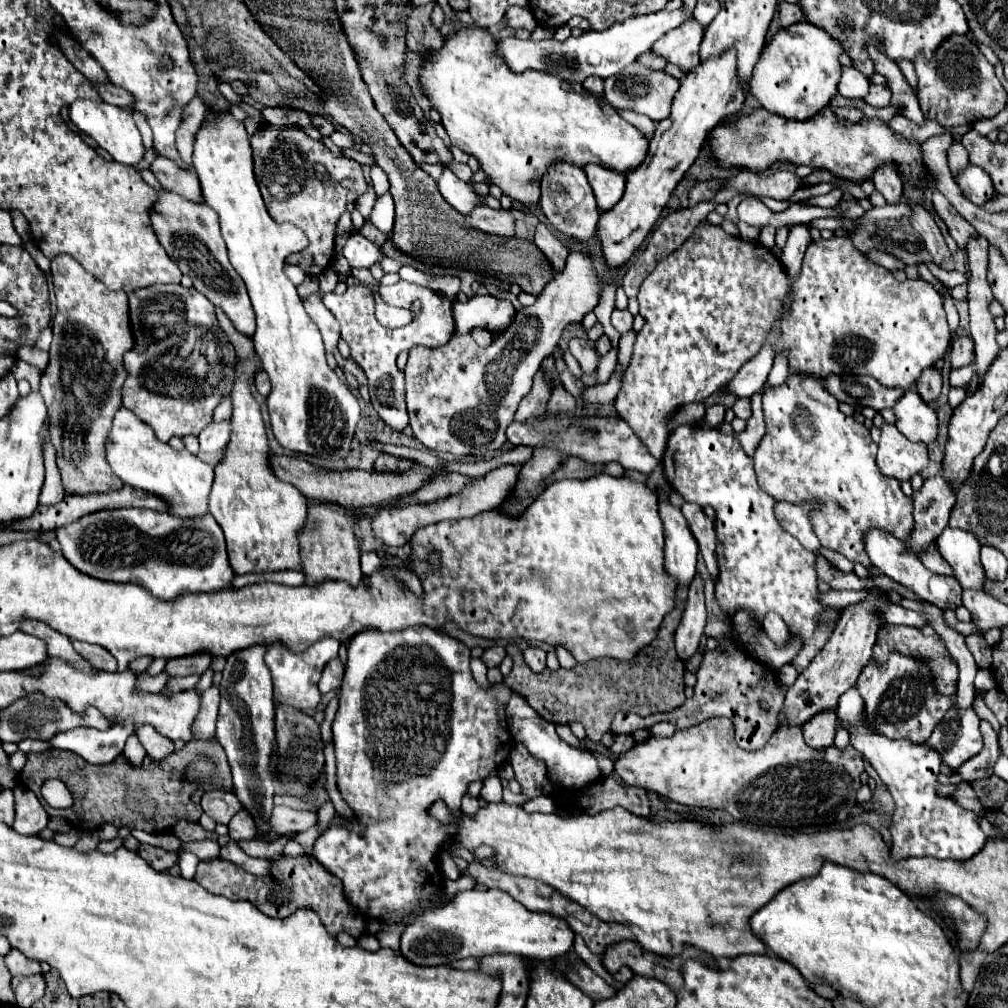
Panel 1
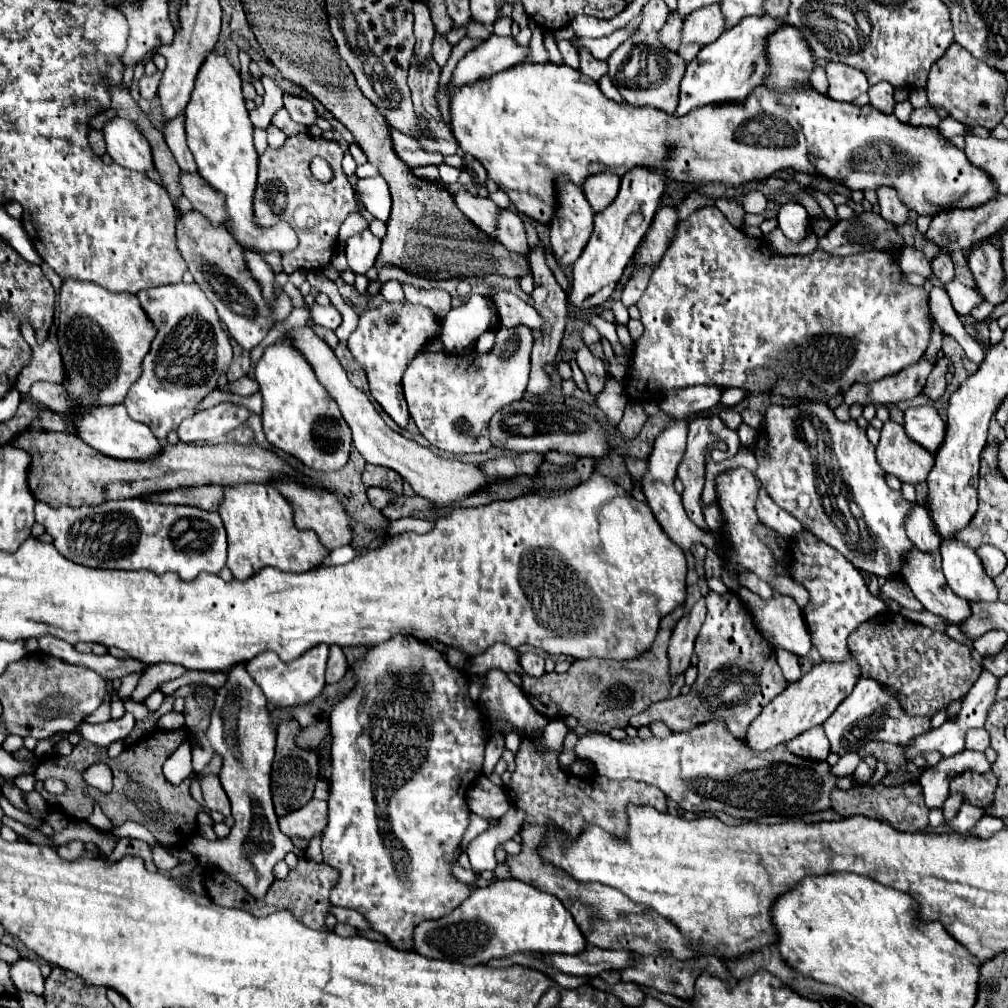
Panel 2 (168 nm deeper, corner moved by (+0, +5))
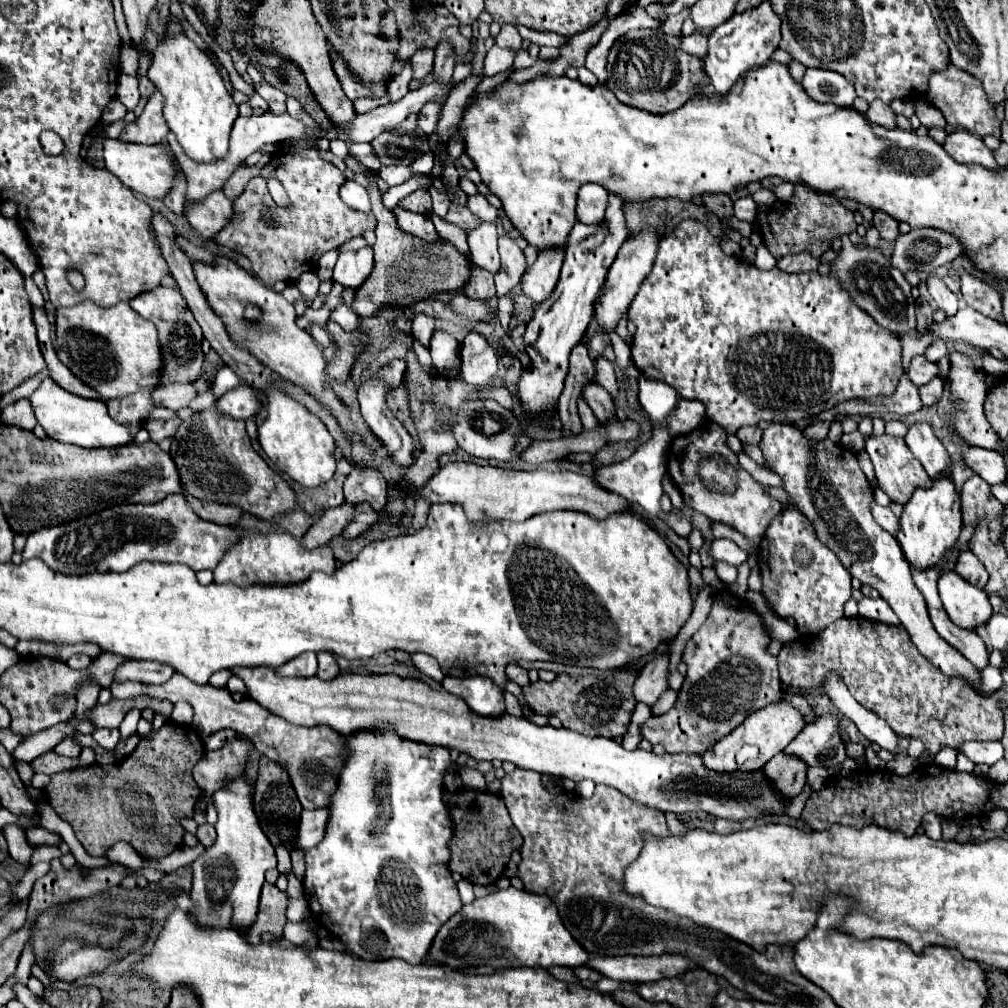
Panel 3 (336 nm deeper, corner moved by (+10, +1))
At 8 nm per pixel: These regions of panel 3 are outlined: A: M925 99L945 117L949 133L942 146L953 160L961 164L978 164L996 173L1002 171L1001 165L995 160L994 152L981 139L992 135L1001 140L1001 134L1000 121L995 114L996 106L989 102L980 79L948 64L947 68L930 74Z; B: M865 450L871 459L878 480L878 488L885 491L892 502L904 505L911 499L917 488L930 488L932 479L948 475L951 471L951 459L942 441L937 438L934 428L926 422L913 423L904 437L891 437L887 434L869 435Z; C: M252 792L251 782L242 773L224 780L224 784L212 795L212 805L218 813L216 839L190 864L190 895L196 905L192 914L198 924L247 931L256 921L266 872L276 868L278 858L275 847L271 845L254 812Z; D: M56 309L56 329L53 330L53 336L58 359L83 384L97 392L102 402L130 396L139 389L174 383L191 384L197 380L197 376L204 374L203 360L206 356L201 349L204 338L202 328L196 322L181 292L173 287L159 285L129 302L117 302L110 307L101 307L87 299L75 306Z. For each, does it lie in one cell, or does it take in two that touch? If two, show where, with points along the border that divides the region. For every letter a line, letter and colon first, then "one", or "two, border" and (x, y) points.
A: two, border (949, 130), (960, 129), (970, 131), (980, 137)
B: two, border (904, 437), (903, 441), (906, 447), (931, 479)
C: one
D: two, border (129, 302), (135, 311), (156, 328), (161, 357), (157, 385)

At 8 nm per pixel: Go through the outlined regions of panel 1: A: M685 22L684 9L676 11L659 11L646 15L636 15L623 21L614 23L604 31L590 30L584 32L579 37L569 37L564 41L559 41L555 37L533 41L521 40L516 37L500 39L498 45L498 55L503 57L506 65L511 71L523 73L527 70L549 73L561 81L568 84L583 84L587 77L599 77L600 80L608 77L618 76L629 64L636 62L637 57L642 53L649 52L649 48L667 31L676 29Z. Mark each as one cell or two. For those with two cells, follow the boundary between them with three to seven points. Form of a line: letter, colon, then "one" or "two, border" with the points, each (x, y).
A: one

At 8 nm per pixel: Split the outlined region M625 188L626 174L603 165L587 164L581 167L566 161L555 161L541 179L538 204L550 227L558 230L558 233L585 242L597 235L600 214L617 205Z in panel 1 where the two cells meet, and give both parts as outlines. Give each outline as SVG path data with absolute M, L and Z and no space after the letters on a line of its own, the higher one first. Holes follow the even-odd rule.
M555 161L551 164L541 179L538 204L550 227L558 230L558 233L580 242L588 241L590 237L597 235L601 212L584 167L566 161Z
M587 164L584 170L600 212L609 211L617 205L625 193L626 174L596 164Z

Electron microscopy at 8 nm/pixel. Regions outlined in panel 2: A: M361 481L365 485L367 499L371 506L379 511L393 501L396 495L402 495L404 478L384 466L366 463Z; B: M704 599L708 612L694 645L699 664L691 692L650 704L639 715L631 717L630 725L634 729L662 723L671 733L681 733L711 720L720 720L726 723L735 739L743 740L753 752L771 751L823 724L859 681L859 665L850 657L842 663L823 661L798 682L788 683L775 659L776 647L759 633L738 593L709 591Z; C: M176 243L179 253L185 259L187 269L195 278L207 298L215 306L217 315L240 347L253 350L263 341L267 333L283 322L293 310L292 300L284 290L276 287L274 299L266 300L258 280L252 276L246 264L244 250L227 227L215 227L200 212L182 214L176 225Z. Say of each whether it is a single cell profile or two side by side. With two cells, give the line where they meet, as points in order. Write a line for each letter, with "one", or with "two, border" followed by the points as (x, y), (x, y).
A: two, border (366, 489), (372, 486), (384, 487), (396, 494)
B: two, border (788, 683), (750, 723), (743, 740)
C: one

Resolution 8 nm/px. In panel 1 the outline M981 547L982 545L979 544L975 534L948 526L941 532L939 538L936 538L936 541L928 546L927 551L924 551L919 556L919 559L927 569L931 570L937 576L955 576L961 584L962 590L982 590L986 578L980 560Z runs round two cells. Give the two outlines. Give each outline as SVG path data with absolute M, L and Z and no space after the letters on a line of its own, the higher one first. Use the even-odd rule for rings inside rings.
M948 526L936 538L935 544L940 557L953 568L962 590L982 590L986 580L980 560L982 545L975 534Z
M935 542L928 546L927 551L924 551L921 556L919 556L921 563L935 573L937 576L954 576L953 568L947 561L940 557L939 551L936 549Z

